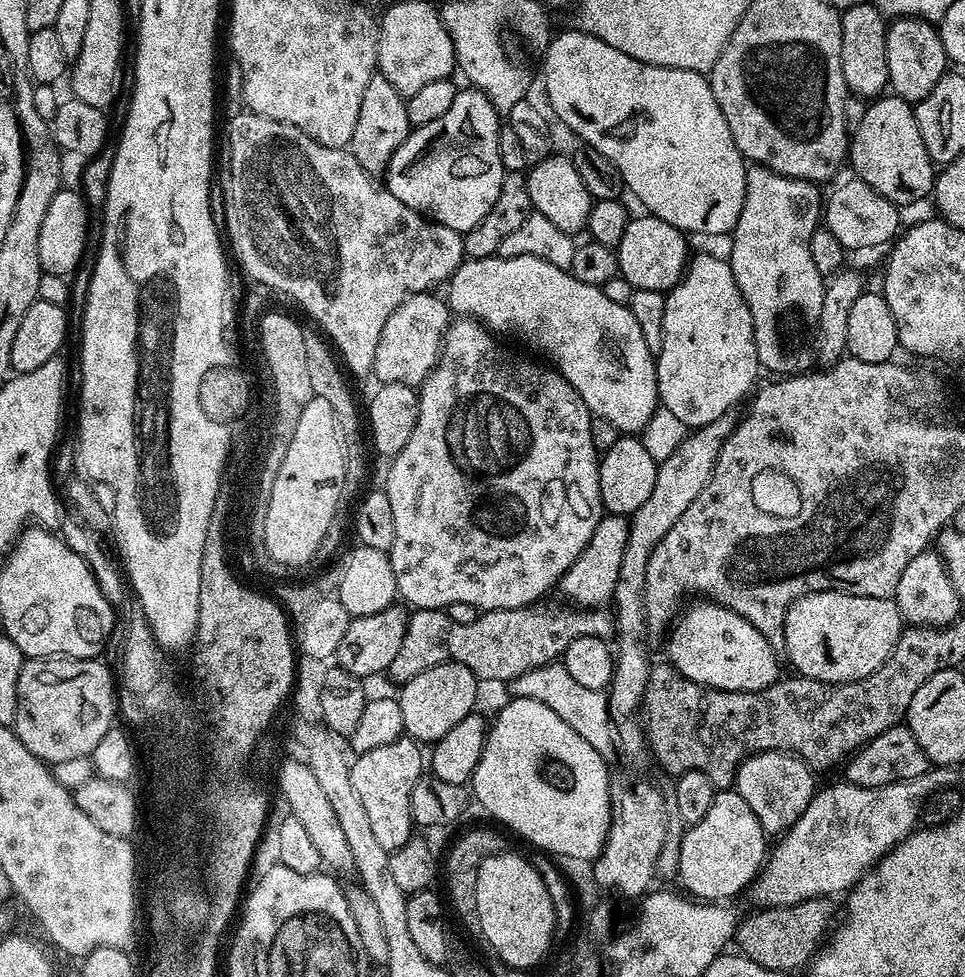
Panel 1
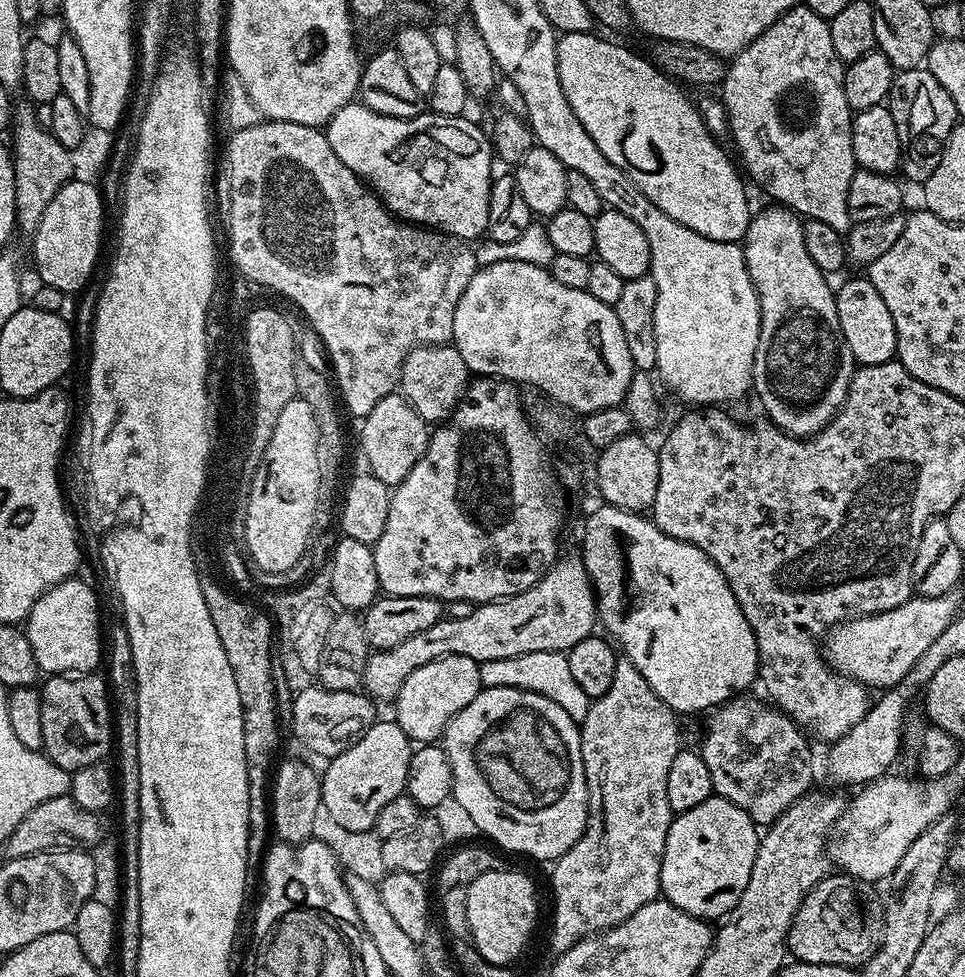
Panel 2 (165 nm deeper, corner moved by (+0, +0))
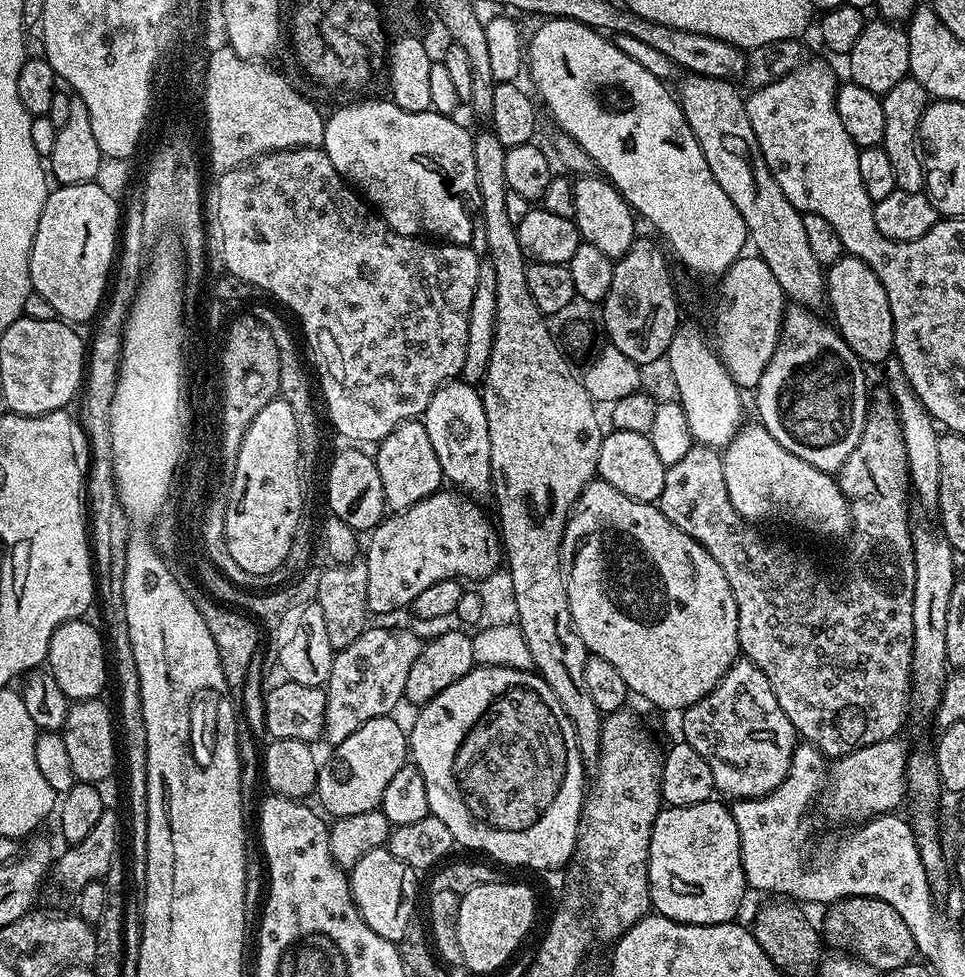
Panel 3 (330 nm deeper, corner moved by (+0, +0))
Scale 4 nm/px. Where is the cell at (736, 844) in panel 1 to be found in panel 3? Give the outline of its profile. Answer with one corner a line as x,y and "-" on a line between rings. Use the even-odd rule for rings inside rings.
713,798
681,808
661,807
650,834
648,855
648,885
652,908
671,920
687,924
726,924
737,919
740,903
744,900
746,885
742,870
742,850
738,838
738,826
734,826
729,805

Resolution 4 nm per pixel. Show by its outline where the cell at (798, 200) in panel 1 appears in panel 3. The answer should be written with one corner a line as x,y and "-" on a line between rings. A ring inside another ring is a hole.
792,306
784,313
784,321
780,327
780,341
774,350
774,354
770,358
770,362
766,366
766,370
762,370
762,378
758,382
758,386
754,389
756,396
756,412
758,420
764,425
766,430
774,436
778,442
790,450
790,454
794,454
798,458
802,458
802,462
810,462
810,466
814,466
818,470
829,474
839,473
840,467
846,462
846,458
850,458
850,454
854,450
854,446
858,446
858,442
864,433
864,420
868,416
868,402
870,399
870,387
864,381
865,365
856,357
854,350
850,350
850,346
846,346
846,342
841,338
840,333
836,331
831,323
823,324
819,320
817,313
811,308
802,308

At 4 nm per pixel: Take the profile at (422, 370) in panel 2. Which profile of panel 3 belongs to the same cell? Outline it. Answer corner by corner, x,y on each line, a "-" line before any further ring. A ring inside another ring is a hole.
460,378
441,384
426,406
422,423
426,426
426,434
430,434
434,454
438,454
438,466
442,466
445,481
473,497
487,497
492,491
492,467
483,395

